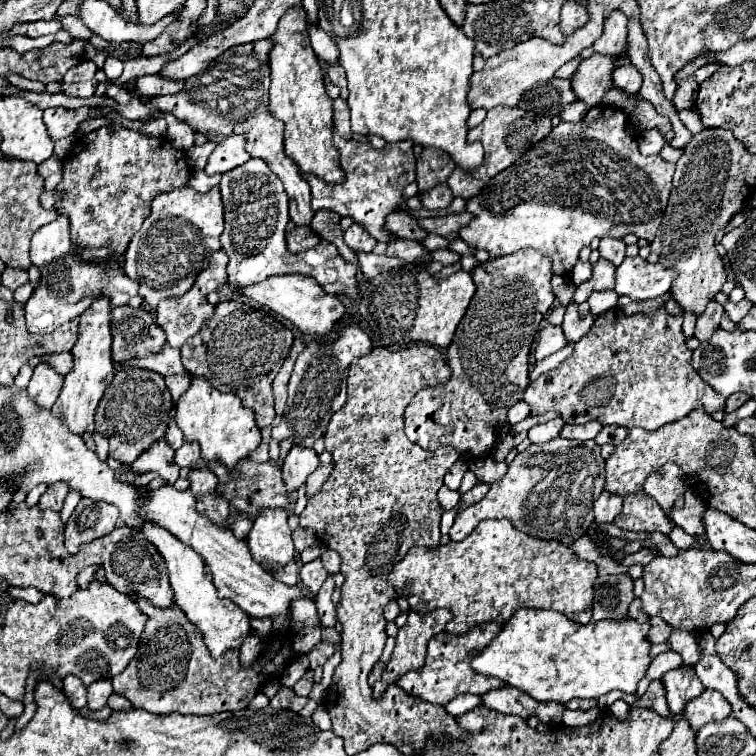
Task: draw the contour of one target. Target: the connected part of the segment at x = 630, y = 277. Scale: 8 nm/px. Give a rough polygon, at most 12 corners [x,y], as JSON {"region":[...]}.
{"region":[[644,258],[616,268],[618,296],[648,300],[666,294],[674,270]]}

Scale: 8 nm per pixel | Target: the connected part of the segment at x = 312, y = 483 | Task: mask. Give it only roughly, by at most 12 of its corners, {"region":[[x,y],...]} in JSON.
{"region":[[332,464],[318,466],[306,480],[306,498],[328,480]]}

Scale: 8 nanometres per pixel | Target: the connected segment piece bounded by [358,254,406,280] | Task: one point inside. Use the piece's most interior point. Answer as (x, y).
(371, 265)

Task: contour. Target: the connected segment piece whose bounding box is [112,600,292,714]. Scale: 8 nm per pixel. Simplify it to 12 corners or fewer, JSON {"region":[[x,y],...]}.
{"region":[[180,608],[150,620],[112,678],[134,708],[158,714],[242,710],[292,658],[290,634],[240,668],[214,660]]}

